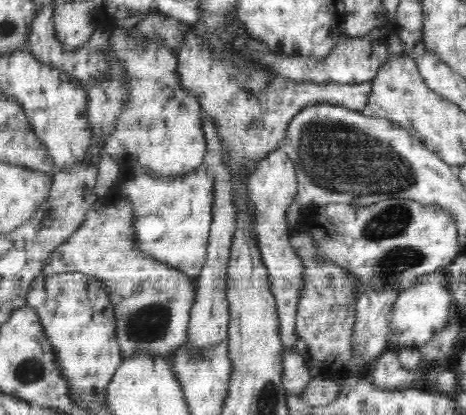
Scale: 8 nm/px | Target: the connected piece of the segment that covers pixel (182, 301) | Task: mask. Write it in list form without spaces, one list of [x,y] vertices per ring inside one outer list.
[[[120,186],[113,187],[106,196],[99,196],[97,201],[79,225],[79,229],[62,243],[47,259],[41,274],[81,272],[87,276],[95,276],[105,284],[107,296],[115,310],[115,338],[121,349],[121,357],[128,358],[135,354],[141,356],[167,356],[185,345],[188,338],[190,309],[195,303],[196,280],[177,268],[164,264],[155,258],[145,256],[135,240],[133,230],[135,215],[132,202],[123,196]]]

